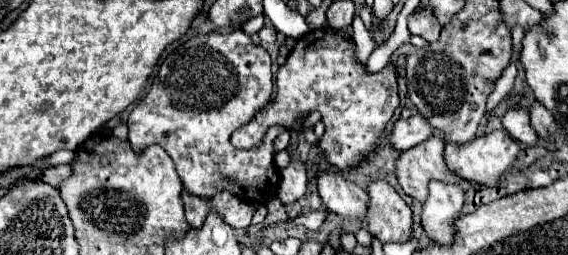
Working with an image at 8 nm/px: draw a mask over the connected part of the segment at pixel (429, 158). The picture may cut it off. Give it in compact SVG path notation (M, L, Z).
M437 133L431 135L431 139L425 139L425 143L417 143L417 147L403 151L395 161L395 175L401 189L417 201L425 201L427 183L433 179L459 183L463 191L471 187L447 169L443 159L443 139Z

